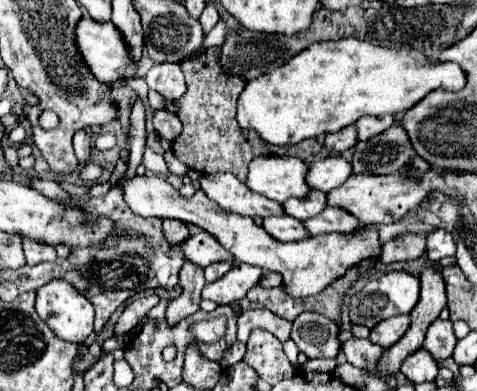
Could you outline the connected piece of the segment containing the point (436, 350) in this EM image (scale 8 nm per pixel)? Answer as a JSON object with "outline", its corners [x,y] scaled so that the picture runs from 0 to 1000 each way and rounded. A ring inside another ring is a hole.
{"outline":[[[910,818],[893,849],[893,870],[889,870],[889,890],[914,916],[914,921],[931,921],[943,916],[952,900],[960,864],[952,859],[948,844],[948,824],[943,818]]]}

